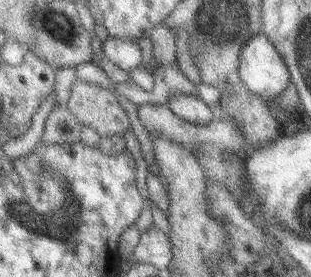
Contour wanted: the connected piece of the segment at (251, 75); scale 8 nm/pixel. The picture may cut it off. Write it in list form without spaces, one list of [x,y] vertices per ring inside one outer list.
[[[257,33],[246,39],[242,47],[238,79],[249,93],[273,102],[287,87],[290,75],[271,42],[262,33]]]

